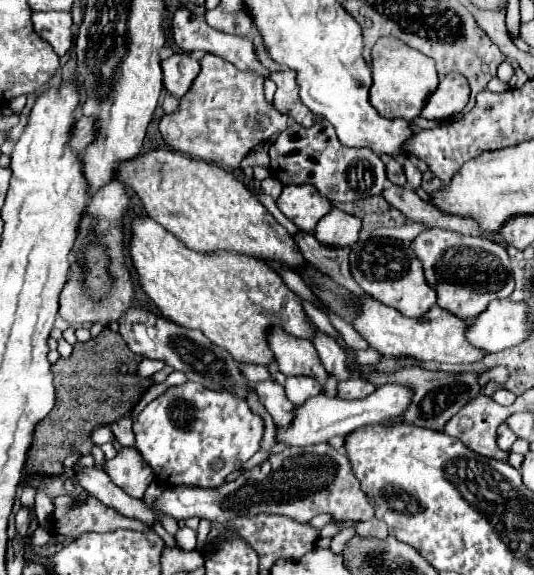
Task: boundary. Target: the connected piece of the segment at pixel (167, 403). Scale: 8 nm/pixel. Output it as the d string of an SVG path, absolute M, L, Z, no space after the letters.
M187 381L169 387L145 405L133 423L133 433L135 449L161 483L219 487L229 473L239 471L259 451L263 421L243 399Z

